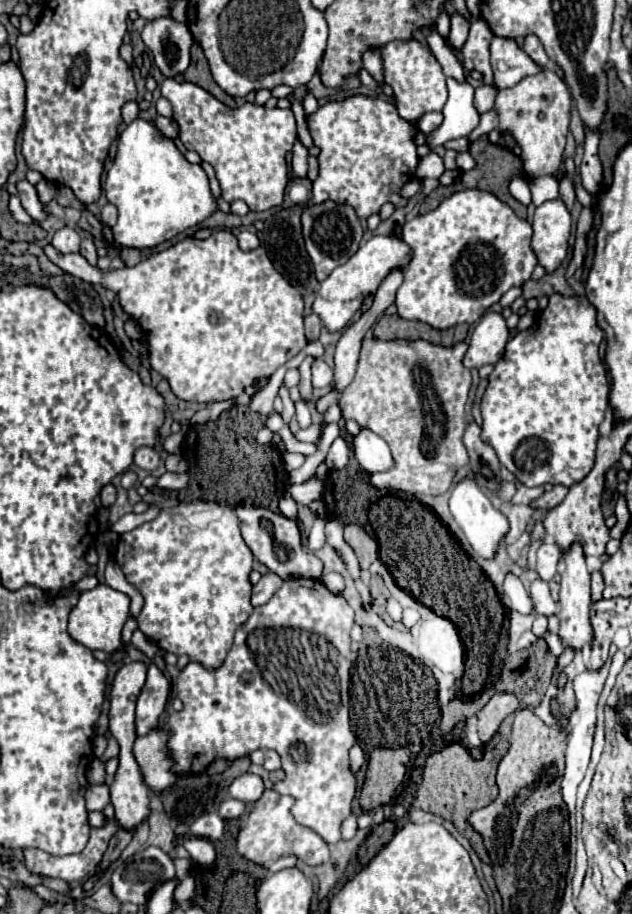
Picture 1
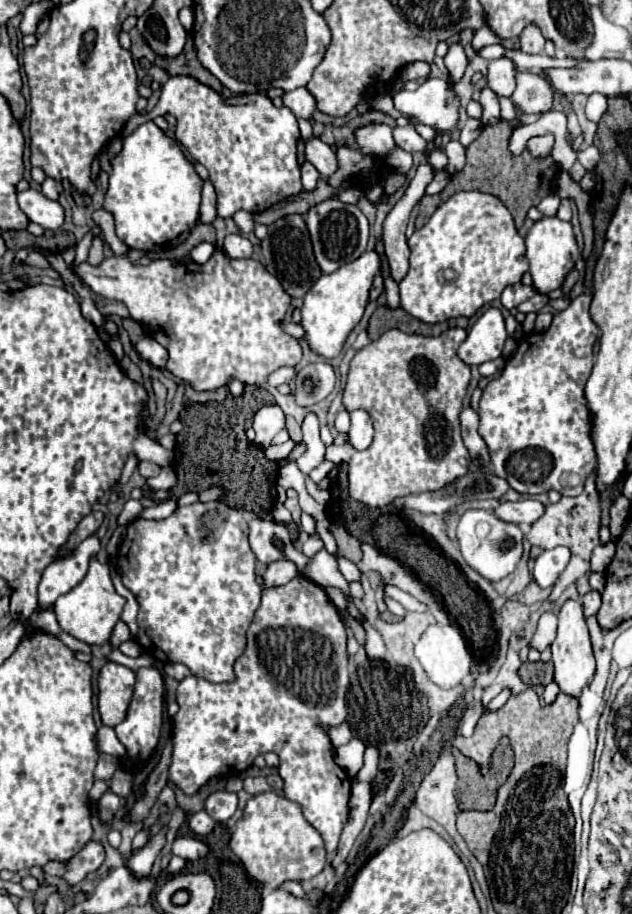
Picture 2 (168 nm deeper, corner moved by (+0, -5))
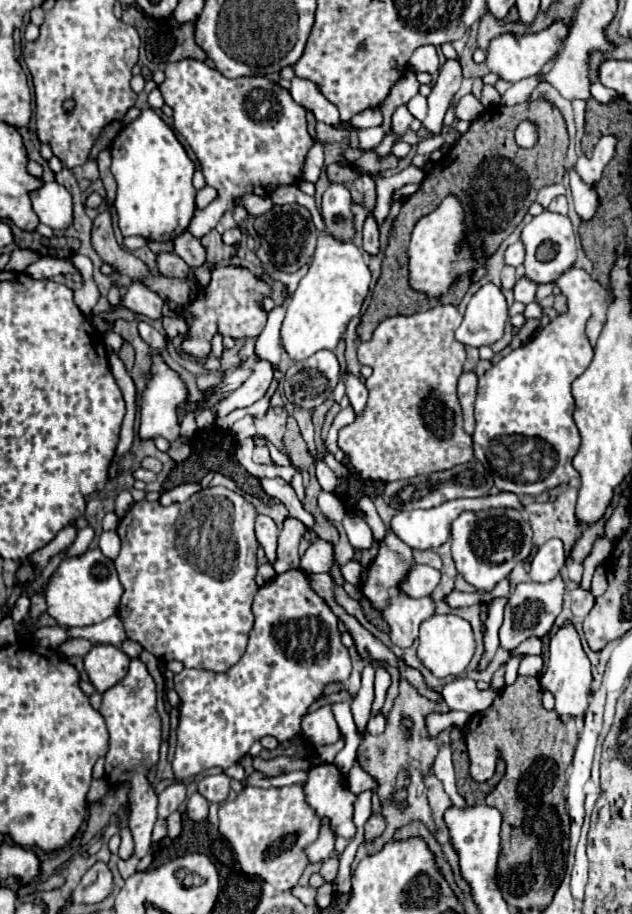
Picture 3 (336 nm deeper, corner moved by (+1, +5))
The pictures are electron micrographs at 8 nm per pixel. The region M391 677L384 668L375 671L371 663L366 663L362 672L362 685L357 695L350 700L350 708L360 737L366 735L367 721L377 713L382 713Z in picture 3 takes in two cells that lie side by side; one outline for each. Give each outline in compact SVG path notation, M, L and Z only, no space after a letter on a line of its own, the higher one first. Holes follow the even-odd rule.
M366 663L362 672L362 685L357 695L350 700L350 708L360 737L366 735L367 721L372 717L372 704L374 702L374 677L375 669L371 663Z
M384 668L376 670L374 677L374 702L372 704L372 715L382 713L382 706L385 701L387 689L391 685L391 677Z

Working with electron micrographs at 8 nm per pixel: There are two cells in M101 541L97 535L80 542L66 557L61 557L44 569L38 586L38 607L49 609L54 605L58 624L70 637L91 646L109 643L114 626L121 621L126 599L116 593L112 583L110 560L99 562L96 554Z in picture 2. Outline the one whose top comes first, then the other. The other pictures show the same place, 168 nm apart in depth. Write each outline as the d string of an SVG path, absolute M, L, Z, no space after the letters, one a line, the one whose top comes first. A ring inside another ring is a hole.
M97 535L89 536L66 557L61 557L44 569L38 586L39 609L49 609L59 596L70 592L84 579L90 559L100 551L100 543Z
M96 555L90 559L89 568L84 579L70 592L62 594L54 602L58 624L70 637L81 640L91 646L103 646L109 643L114 626L121 621L126 599L116 593L112 583L110 560L99 562Z

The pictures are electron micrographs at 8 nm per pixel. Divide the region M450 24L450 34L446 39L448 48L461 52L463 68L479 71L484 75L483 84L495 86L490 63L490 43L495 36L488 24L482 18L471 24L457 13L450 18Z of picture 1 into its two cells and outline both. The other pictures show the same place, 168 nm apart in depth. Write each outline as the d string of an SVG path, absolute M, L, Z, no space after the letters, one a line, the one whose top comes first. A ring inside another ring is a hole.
M456 13L450 18L450 24L450 34L446 39L448 48L453 52L461 52L466 44L471 23Z
M481 19L470 25L466 44L461 51L461 63L466 70L476 70L484 75L482 83L495 86L493 70L490 63L490 43L495 37L488 24Z

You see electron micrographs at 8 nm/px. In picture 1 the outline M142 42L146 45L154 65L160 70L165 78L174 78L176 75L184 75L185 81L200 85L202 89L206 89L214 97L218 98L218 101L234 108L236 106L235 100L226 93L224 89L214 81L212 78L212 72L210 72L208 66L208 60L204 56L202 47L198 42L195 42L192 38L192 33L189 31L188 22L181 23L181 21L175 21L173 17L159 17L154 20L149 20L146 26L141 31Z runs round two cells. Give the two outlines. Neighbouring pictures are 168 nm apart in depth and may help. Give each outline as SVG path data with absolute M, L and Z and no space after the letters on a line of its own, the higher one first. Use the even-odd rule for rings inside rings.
M173 17L149 20L141 31L154 65L165 78L184 74L190 65L190 48L194 44L188 22L175 21Z
M194 42L190 48L190 58L190 65L183 74L185 81L200 85L202 89L206 89L214 97L217 97L218 101L234 108L236 106L235 100L212 78L208 60L206 60L206 56L204 56L202 47L198 42Z

